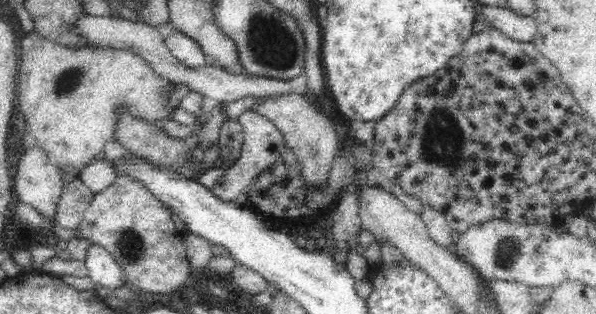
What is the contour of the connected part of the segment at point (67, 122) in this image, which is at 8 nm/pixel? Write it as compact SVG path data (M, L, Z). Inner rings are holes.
M33 30L22 38L20 52L19 58L22 62L20 62L17 75L16 104L20 104L20 110L24 112L25 120L28 121L26 123L28 137L48 155L61 173L68 172L68 170L75 174L80 173L96 158L96 154L103 152L107 143L117 141L117 122L122 113L130 113L134 119L156 125L160 131L164 131L164 124L167 120L179 125L196 126L194 116L180 106L168 109L172 93L172 89L168 87L175 84L156 75L141 56L130 51L88 45L70 48L44 39Z

